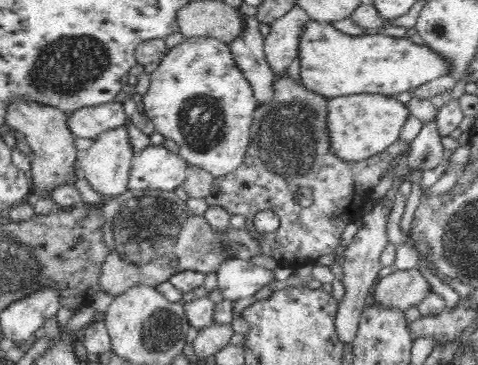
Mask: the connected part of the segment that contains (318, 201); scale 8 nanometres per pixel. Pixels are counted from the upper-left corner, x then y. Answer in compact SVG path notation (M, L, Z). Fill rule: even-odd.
M286 73L276 75L276 78L274 99L271 103L258 105L253 113L249 147L243 163L225 177L214 177L211 193L205 199L209 207L221 206L231 215L244 215L247 219L246 230L255 237L255 240L259 240L261 253L272 261L277 261L279 266L283 264L296 269L309 263L316 263L318 258L332 254L337 249L342 242L341 236L345 227L360 216L365 195L373 191L395 157L403 154L404 159L407 159L411 144L399 140L369 159L343 161L330 148L326 120L326 107L330 99L307 90L301 80L294 81ZM265 209L279 215L280 227L273 233L259 233L253 224L255 215Z

